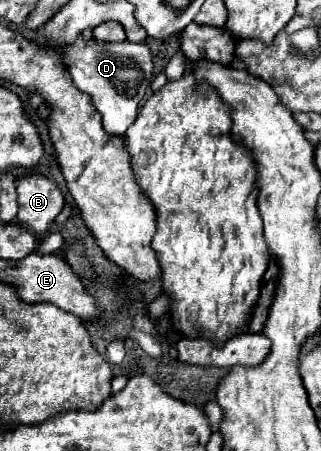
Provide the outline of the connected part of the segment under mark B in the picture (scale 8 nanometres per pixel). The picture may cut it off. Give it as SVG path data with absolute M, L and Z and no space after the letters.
M24 176L16 182L16 190L18 222L38 236L46 234L64 208L64 194L56 182L46 176Z

